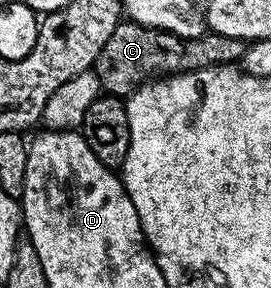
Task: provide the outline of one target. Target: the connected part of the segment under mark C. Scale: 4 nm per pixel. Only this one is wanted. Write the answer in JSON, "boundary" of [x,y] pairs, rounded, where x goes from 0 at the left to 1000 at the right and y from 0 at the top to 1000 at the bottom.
{"boundary":[[[443,73],[413,128],[399,128],[399,156],[369,170],[369,198],[347,215],[339,243],[376,285],[387,326],[472,337],[572,267],[675,260],[697,247],[875,222],[908,167],[911,153],[871,128],[756,115],[731,135],[668,135],[631,111],[531,94],[491,73]]]}

